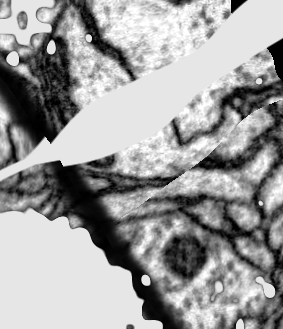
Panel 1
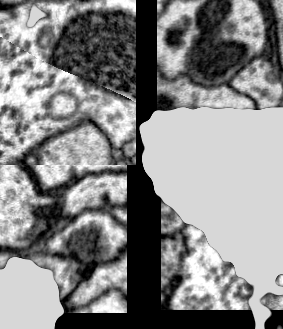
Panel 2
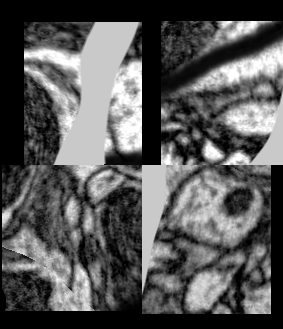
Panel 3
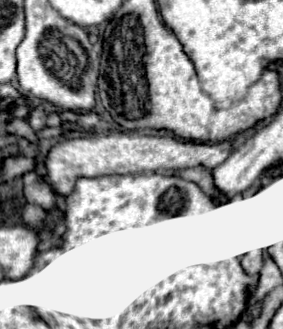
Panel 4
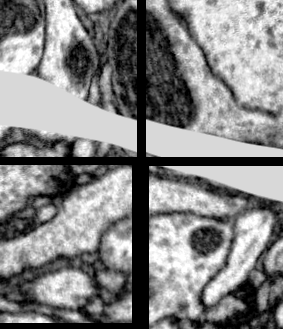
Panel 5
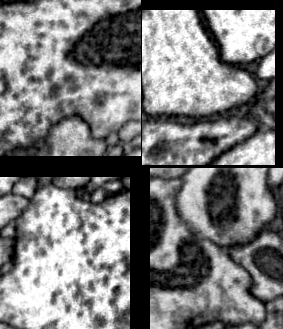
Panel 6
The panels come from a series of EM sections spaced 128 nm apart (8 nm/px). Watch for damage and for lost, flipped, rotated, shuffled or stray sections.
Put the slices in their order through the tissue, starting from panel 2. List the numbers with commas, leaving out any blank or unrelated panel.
2, 6, 1, 4, 5, 3

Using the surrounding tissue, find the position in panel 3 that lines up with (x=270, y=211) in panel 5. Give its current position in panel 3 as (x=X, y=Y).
(x=263, y=170)

